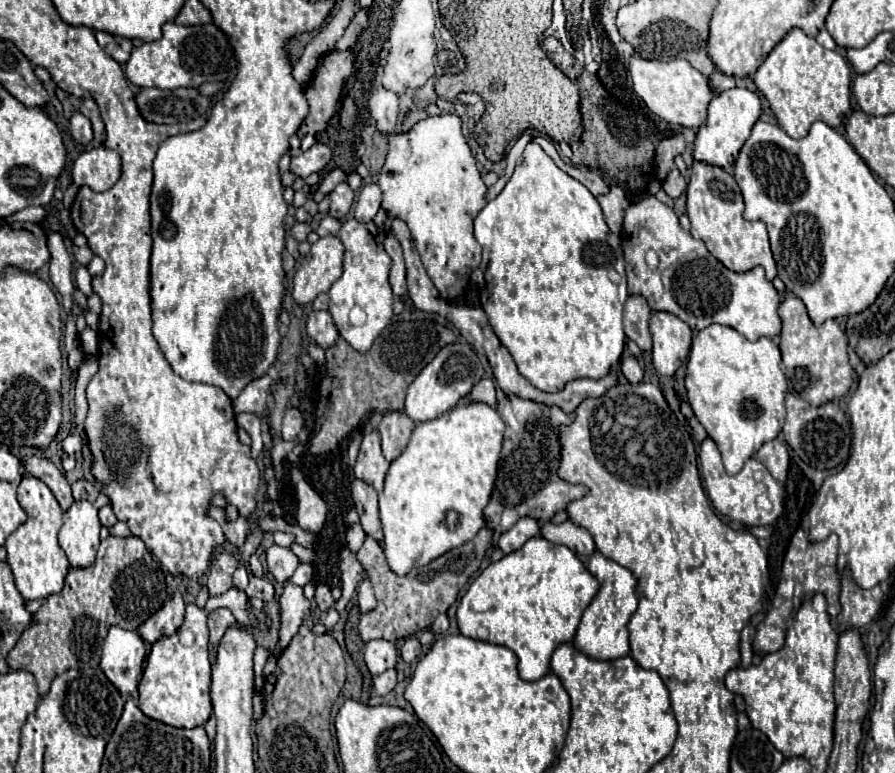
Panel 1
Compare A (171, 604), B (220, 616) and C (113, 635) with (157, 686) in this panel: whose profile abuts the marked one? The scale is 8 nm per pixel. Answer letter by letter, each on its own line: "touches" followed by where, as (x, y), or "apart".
A: touches (174, 632)
B: touches (214, 610)
C: touches (142, 670)

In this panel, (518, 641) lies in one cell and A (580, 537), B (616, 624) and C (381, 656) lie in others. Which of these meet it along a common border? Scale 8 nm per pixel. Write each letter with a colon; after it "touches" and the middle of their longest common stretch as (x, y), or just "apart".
A: touches (560, 544)
B: touches (591, 599)
C: apart

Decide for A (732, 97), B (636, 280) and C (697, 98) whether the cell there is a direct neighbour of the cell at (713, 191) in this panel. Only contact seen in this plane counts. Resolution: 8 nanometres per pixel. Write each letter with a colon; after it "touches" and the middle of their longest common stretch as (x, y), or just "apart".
A: touches (709, 165)
B: touches (724, 264)
C: apart

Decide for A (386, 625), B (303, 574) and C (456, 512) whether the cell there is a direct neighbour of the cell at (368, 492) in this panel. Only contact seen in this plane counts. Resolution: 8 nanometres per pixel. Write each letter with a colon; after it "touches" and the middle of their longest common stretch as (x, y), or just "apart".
A: touches (374, 538)
B: apart
C: touches (379, 519)

